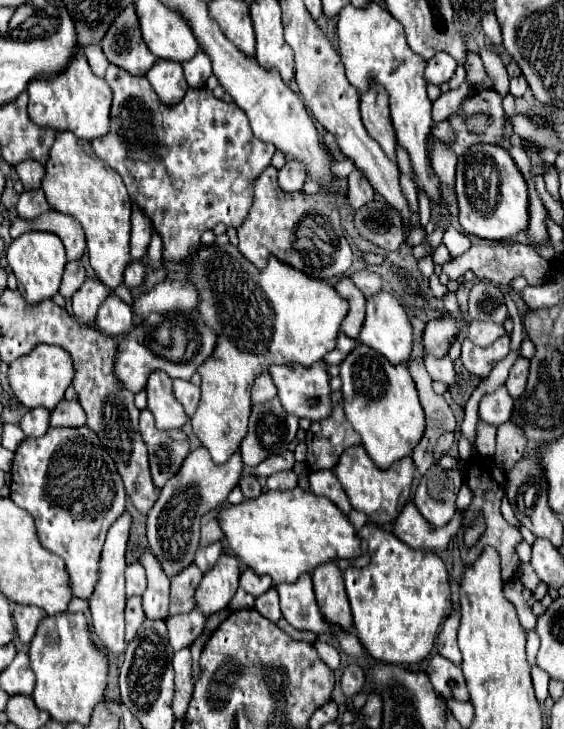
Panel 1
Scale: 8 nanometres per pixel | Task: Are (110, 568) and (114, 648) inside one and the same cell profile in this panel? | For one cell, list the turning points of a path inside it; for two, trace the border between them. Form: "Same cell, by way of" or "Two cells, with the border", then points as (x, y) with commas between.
Same cell, by way of (109, 608)

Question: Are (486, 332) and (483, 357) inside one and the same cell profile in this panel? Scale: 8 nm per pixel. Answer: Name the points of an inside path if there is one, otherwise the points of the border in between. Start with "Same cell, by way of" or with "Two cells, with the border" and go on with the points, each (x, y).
Two cells, with the border (465, 337), (466, 339), (471, 340), (473, 344), (486, 348), (487, 346), (494, 344), (505, 333)

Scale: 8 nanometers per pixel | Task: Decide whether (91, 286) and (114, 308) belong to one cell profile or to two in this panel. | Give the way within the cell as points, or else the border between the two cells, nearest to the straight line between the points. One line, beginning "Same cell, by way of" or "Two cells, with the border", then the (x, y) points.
Two cells, with the border (95, 326), (97, 321), (97, 314), (99, 313), (99, 308), (101, 308), (101, 306), (105, 303), (105, 300), (107, 300), (107, 298), (111, 294)

